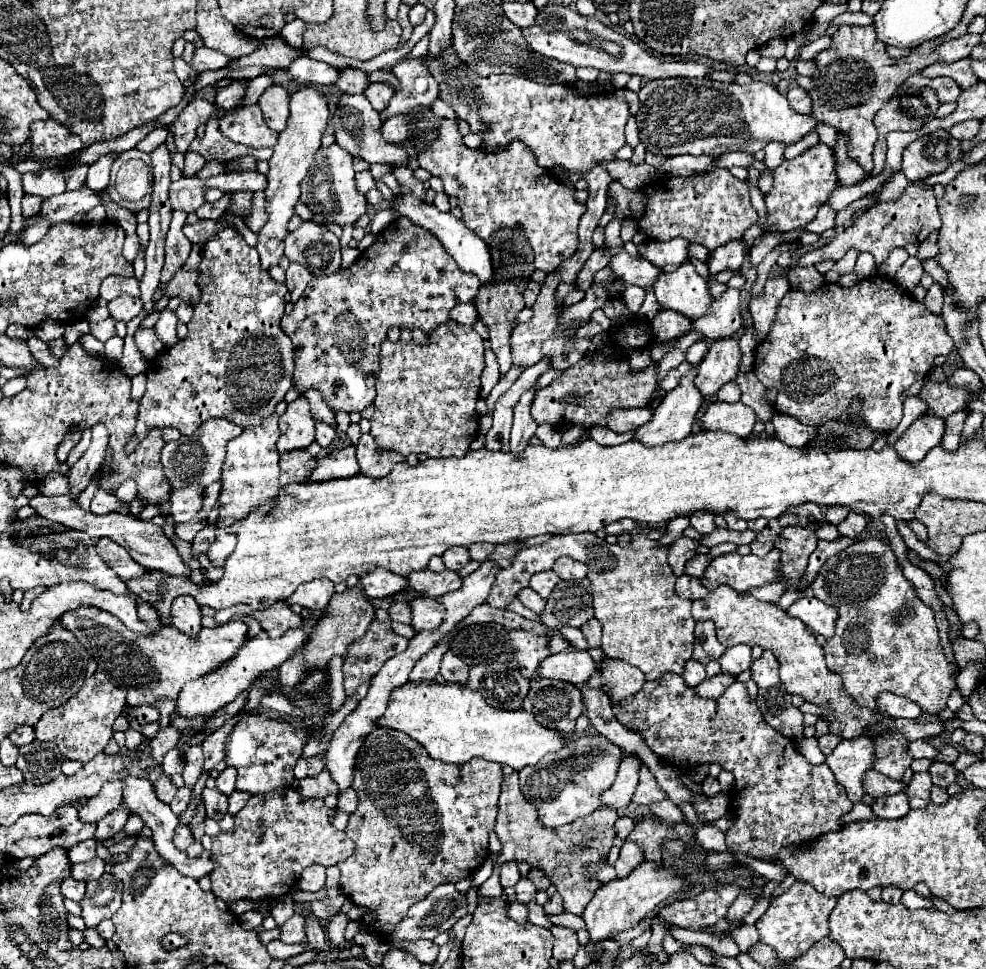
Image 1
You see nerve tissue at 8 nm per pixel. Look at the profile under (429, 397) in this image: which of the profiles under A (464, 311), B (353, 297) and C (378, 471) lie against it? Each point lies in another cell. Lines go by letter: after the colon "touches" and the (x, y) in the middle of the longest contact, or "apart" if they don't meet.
A: touches (459, 322)
B: touches (378, 371)
C: touches (385, 450)

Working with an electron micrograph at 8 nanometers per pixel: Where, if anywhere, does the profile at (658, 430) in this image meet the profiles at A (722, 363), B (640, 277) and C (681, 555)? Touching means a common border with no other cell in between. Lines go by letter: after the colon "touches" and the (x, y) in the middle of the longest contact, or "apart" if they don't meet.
A: touches (695, 382)
B: apart
C: apart

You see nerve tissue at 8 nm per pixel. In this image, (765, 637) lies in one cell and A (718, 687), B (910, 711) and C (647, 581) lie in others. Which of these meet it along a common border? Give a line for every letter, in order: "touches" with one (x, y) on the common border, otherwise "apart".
A: apart
B: touches (881, 713)
C: touches (691, 612)

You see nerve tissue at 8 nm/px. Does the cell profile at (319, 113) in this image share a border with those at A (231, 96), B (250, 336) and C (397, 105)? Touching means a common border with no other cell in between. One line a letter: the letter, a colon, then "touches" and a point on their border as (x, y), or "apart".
A: apart
B: touches (259, 260)
C: apart

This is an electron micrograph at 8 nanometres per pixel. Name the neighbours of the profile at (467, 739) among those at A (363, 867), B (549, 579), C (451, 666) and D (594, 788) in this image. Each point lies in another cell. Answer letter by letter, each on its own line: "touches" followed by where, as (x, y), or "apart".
A: touches (434, 757)
B: apart
C: touches (455, 683)
D: touches (534, 764)

